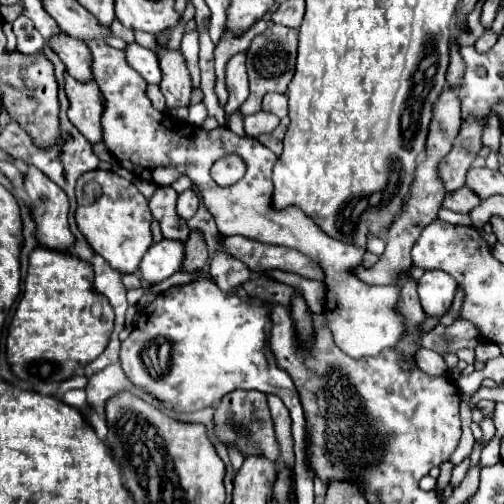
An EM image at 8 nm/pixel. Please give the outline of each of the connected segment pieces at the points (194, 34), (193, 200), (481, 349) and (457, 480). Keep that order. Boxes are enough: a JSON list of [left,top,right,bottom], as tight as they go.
[[181,30,201,88],[178,190,200,220],[475,339,501,362],[450,458,470,488]]

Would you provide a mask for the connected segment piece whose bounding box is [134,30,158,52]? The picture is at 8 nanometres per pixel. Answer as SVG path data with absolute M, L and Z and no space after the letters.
M134 32L136 34L136 42L140 44L140 46L144 46L144 48L152 48L154 52L158 52L156 50L156 44L158 44L158 36L154 36L154 34L148 34L148 32Z

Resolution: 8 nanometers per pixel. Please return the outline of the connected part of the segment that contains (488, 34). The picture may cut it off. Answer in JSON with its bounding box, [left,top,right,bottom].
[474,28,498,52]

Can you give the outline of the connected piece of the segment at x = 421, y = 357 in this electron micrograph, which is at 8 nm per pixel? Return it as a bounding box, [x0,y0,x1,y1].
[416,347,447,377]

